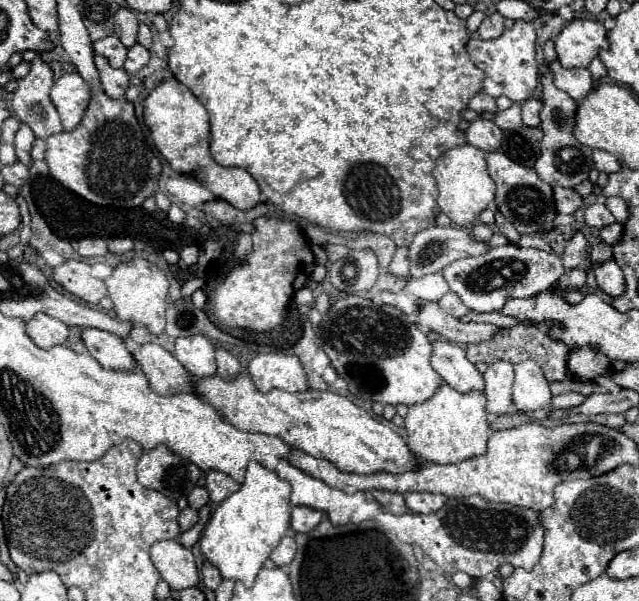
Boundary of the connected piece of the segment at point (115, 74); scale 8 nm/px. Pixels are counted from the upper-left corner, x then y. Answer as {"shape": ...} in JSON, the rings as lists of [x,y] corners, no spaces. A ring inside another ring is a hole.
{"shape":[[[95,55],[95,65],[101,75],[101,85],[105,93],[111,99],[121,99],[125,95],[125,89],[129,87],[129,75],[125,69],[113,69],[107,65],[107,59],[103,55]]]}

